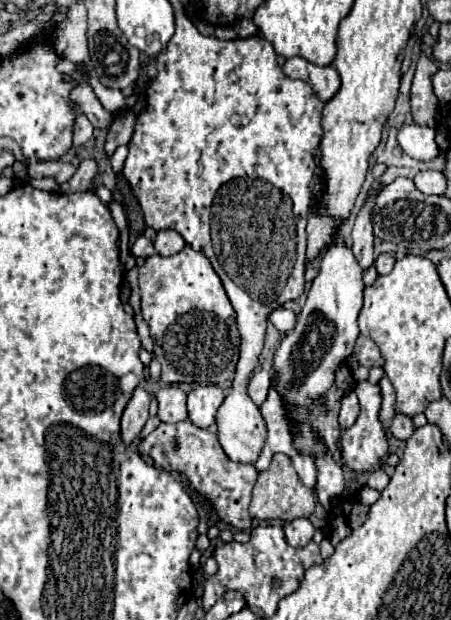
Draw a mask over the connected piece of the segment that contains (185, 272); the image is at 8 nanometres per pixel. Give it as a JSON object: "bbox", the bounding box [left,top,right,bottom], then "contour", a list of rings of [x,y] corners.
{"bbox":[140,245,240,385],"contour":[[[186,245],[180,253],[162,257],[154,253],[140,265],[140,313],[150,327],[154,339],[154,355],[162,363],[164,383],[212,383],[222,385],[234,377],[238,363],[240,335],[236,329],[236,313],[224,291],[224,285],[212,269],[208,257]]]}

